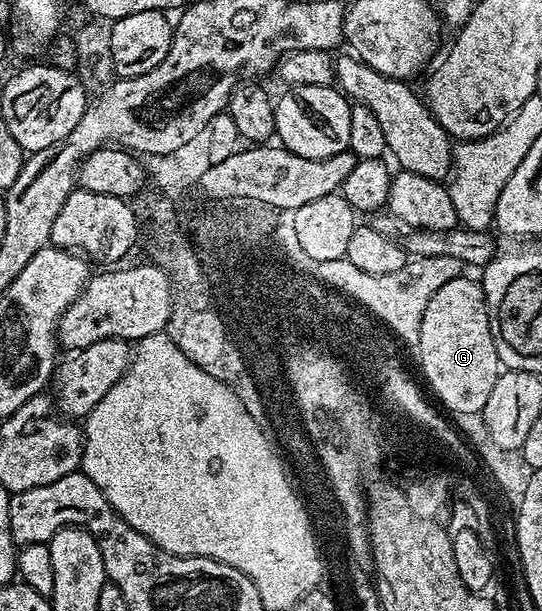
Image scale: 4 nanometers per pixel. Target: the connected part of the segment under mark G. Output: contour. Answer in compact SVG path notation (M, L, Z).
M467 278L451 280L434 293L421 321L417 352L430 394L452 416L478 416L485 401L489 401L489 393L493 393L493 385L501 373L497 345L493 345L493 333L489 329L489 313L482 286L476 280L474 283Z

